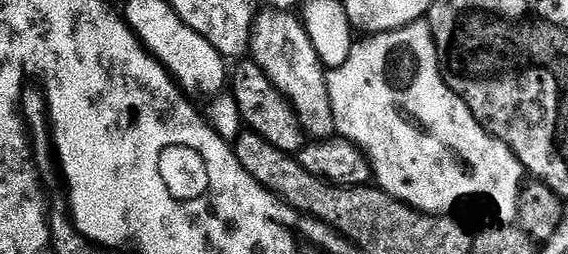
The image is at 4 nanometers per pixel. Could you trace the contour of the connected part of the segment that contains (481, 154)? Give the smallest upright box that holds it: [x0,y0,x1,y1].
[329,22,519,215]

